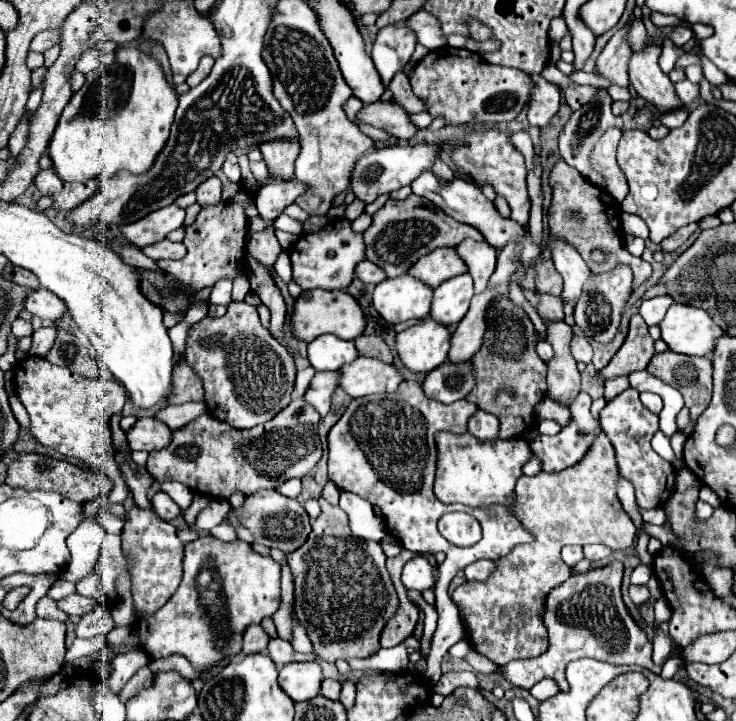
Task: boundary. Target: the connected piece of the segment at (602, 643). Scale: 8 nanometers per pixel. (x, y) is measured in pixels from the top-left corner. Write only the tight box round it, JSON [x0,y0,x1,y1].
[501,561,661,691]

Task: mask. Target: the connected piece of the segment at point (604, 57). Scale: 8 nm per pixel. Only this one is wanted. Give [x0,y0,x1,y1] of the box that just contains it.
[597,23,631,87]

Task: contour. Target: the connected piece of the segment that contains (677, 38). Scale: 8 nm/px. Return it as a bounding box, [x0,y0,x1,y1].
[669,27,693,45]

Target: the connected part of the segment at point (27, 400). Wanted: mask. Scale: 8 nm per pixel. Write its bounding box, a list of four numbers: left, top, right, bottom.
[13,355,127,467]

